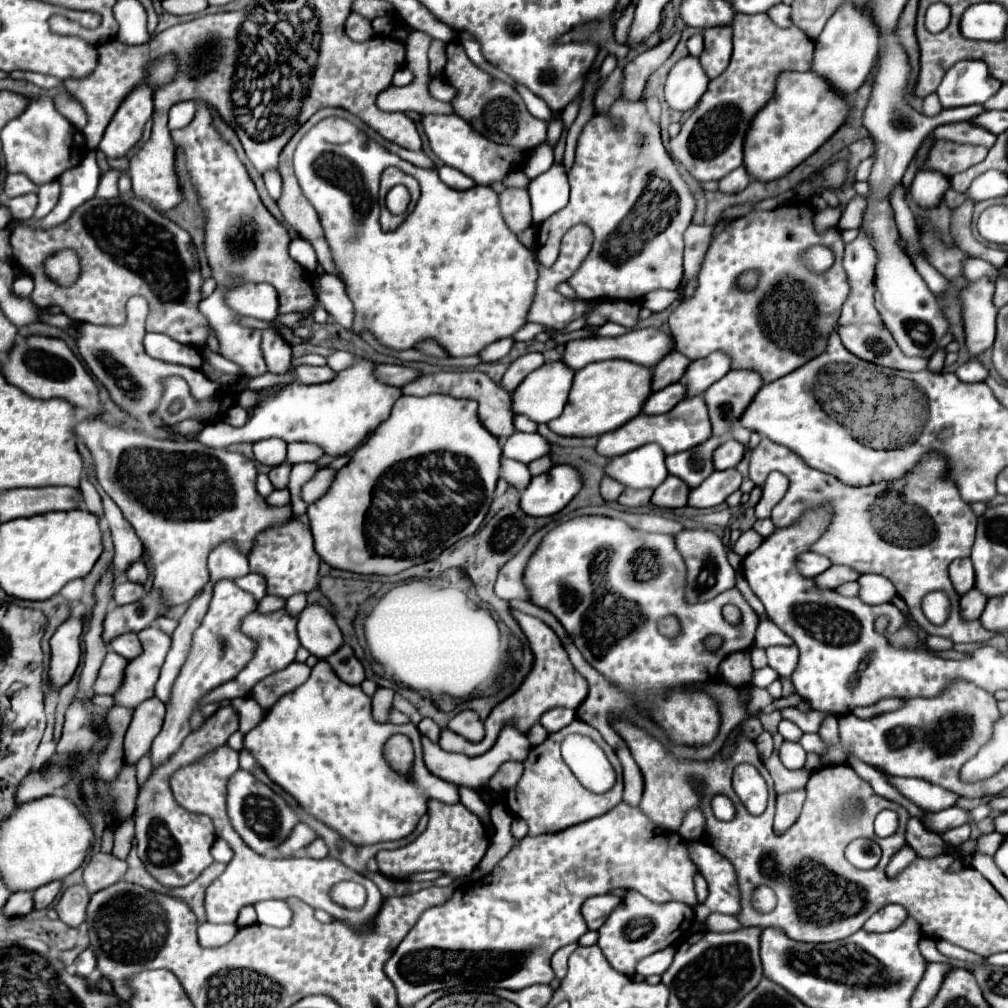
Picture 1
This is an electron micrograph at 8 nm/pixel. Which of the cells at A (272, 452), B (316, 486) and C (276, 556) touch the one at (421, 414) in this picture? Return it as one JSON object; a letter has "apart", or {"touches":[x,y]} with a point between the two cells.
{"A":"apart","B":{"touches":[325,491]},"C":{"touches":[313,543]}}

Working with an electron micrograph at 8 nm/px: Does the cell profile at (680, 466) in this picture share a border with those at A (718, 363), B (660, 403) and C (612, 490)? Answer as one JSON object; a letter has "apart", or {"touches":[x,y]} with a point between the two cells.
{"A":"apart","B":"apart","C":"apart"}

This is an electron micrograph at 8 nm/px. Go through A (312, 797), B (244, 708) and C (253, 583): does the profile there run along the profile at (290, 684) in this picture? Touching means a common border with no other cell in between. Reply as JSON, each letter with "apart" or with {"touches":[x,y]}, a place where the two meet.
{"A":{"touches":[289,692]},"B":{"touches":[257,703]},"C":"apart"}

